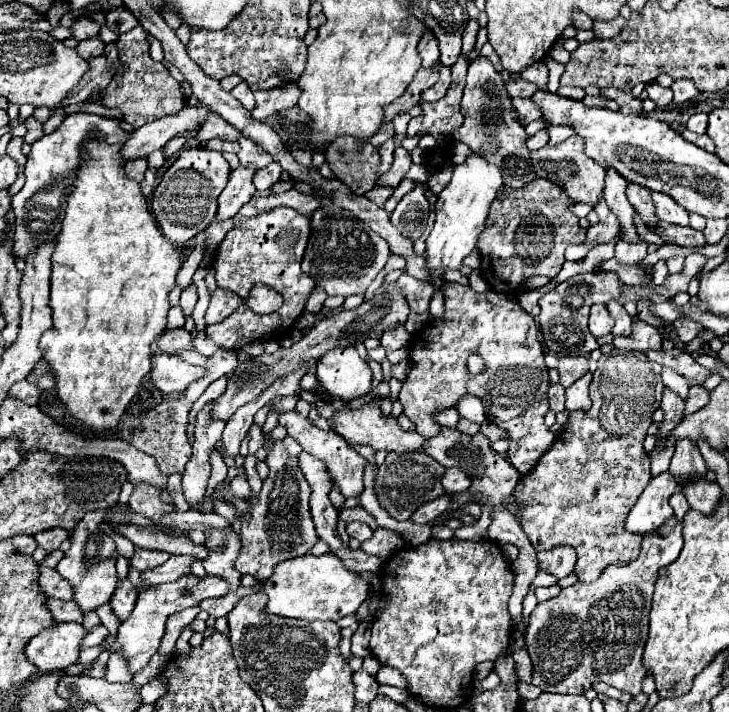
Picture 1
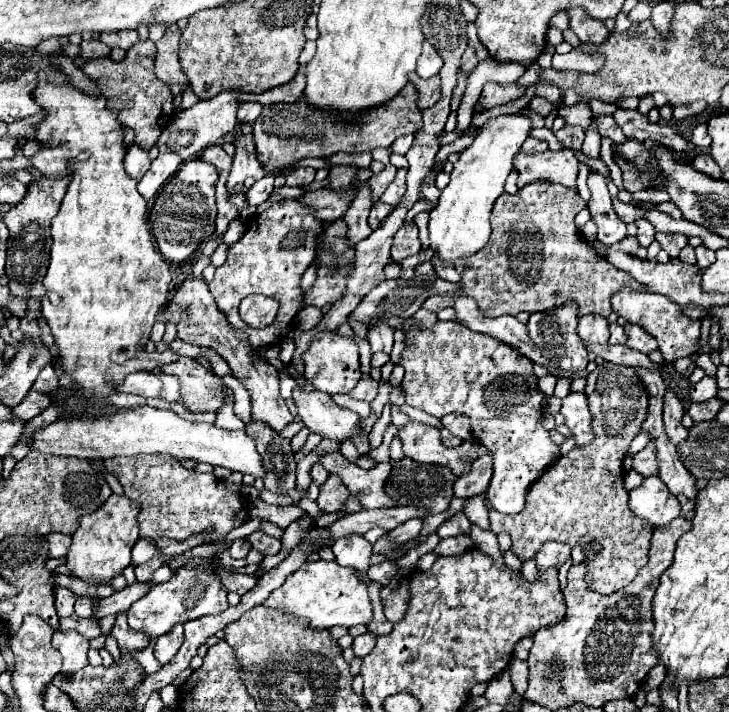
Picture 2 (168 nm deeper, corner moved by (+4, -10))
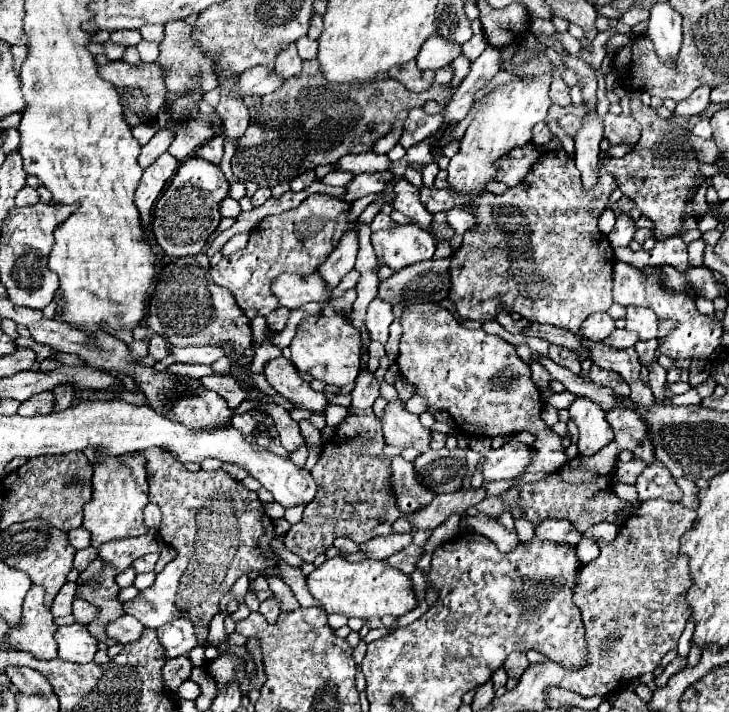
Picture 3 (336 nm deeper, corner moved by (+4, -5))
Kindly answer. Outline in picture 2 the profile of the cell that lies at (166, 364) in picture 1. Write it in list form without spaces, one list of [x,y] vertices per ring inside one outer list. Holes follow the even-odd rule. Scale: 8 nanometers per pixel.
[[[145,370],[141,372],[133,372],[129,374],[123,382],[121,382],[121,390],[123,394],[137,394],[143,398],[157,398],[159,390],[161,390],[161,380],[155,374],[149,374]]]

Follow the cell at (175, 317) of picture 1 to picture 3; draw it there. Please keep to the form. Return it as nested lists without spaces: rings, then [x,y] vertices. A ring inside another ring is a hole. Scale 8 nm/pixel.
[[[135,340],[129,345],[131,354],[135,359],[141,359],[148,354],[148,340]]]

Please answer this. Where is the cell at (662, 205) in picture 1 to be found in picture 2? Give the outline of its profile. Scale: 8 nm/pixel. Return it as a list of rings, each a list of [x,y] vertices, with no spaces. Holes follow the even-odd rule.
[[[657,232],[655,240],[661,244],[661,248],[669,254],[669,258],[677,258],[681,248],[687,244],[687,236],[683,234],[665,234],[665,232]]]

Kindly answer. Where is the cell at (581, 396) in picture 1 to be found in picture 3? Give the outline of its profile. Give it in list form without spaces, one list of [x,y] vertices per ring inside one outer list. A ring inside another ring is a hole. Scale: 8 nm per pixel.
[[[575,397],[575,401],[569,407],[569,415],[579,429],[579,441],[577,441],[579,453],[593,455],[597,449],[605,447],[605,443],[613,439],[613,431],[605,421],[603,409],[597,407],[597,403],[593,403],[591,399]]]

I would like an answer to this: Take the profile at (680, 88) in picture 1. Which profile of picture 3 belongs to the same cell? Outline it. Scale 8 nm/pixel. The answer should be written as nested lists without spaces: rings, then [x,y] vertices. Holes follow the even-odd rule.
[[[705,85],[699,87],[697,91],[693,91],[693,95],[691,95],[689,99],[677,103],[675,113],[677,113],[677,115],[683,115],[683,117],[703,113],[703,111],[709,107],[709,103],[711,103],[711,101],[709,101],[709,91],[711,91],[711,87],[705,87]]]

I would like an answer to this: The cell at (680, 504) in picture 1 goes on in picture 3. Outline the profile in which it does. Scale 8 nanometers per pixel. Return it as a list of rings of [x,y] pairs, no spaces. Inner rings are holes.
[[[681,477],[681,479],[677,479],[677,485],[679,485],[679,489],[683,491],[681,503],[683,503],[685,507],[689,507],[689,509],[697,509],[697,507],[699,507],[699,499],[697,499],[699,489],[695,487],[695,483],[689,481],[689,479],[685,479],[685,477]]]

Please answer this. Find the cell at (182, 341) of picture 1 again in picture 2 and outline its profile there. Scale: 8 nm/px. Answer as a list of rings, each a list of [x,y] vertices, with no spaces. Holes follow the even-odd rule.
[[[183,356],[179,362],[161,366],[161,370],[181,380],[181,398],[191,412],[217,410],[227,402],[227,388],[223,388],[223,382],[197,360]]]

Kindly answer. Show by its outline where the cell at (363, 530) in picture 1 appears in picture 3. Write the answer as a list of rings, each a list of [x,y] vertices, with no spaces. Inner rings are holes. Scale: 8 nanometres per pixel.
[[[337,537],[335,543],[333,543],[341,555],[349,555],[349,553],[357,553],[359,551],[359,545],[353,543],[349,537]]]

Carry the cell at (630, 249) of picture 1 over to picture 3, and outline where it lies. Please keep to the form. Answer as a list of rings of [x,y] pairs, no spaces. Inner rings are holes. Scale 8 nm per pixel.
[[[615,209],[615,215],[617,215],[617,223],[613,227],[613,231],[607,235],[609,243],[613,249],[619,249],[619,247],[627,247],[635,235],[635,223],[631,221],[629,215],[621,213],[619,209]]]

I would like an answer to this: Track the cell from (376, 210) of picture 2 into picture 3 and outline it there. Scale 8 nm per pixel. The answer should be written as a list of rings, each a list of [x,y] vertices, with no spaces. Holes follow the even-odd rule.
[[[377,213],[375,215],[375,219],[371,221],[371,229],[373,231],[379,231],[379,229],[389,229],[389,227],[393,227],[395,225],[395,221],[389,217],[389,215],[385,215],[385,213]]]

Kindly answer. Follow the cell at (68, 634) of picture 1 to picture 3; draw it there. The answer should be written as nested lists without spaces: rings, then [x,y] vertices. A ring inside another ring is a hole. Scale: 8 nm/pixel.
[[[81,623],[63,625],[55,633],[59,647],[59,657],[73,663],[89,663],[97,651],[97,639],[89,635],[87,627]]]

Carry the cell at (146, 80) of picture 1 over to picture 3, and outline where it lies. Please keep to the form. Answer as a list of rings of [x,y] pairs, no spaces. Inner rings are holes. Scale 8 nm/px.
[[[109,61],[105,65],[99,65],[99,75],[113,83],[113,87],[117,89],[117,93],[121,95],[121,105],[123,105],[123,115],[129,117],[131,127],[139,125],[139,123],[147,123],[153,121],[159,111],[163,109],[165,101],[167,101],[167,87],[163,83],[163,75],[161,75],[161,67],[157,63],[139,63],[139,65],[131,65],[125,61]]]

